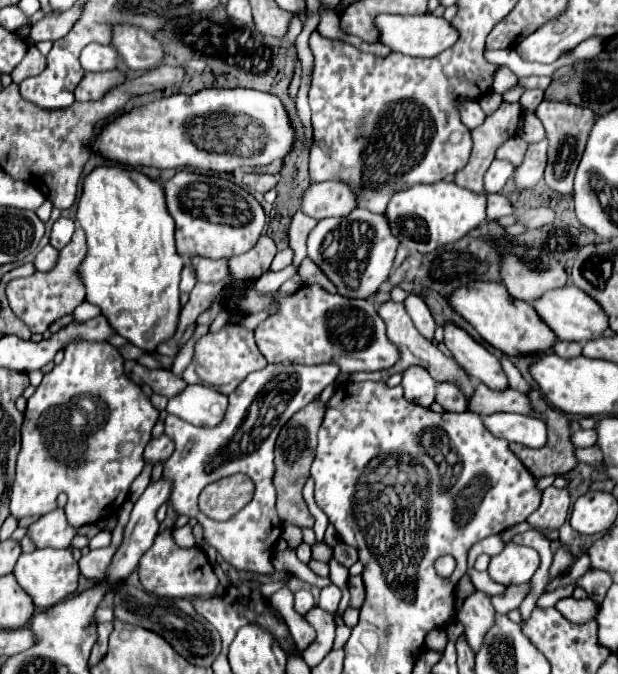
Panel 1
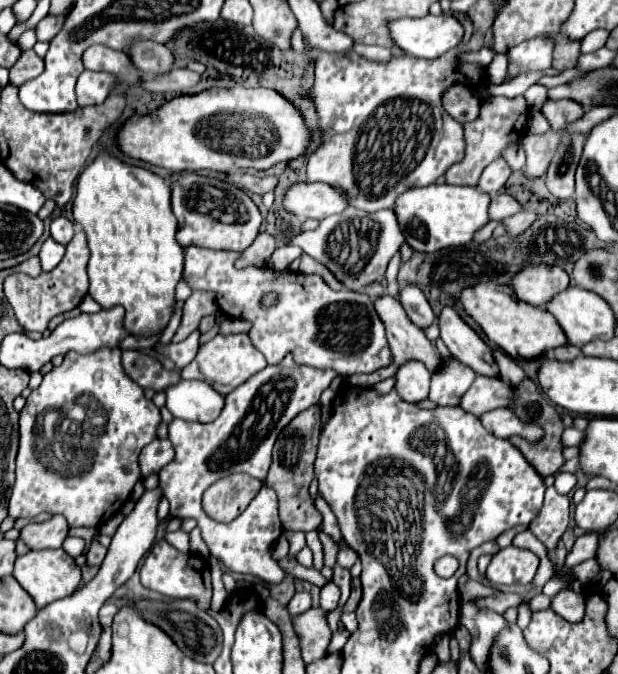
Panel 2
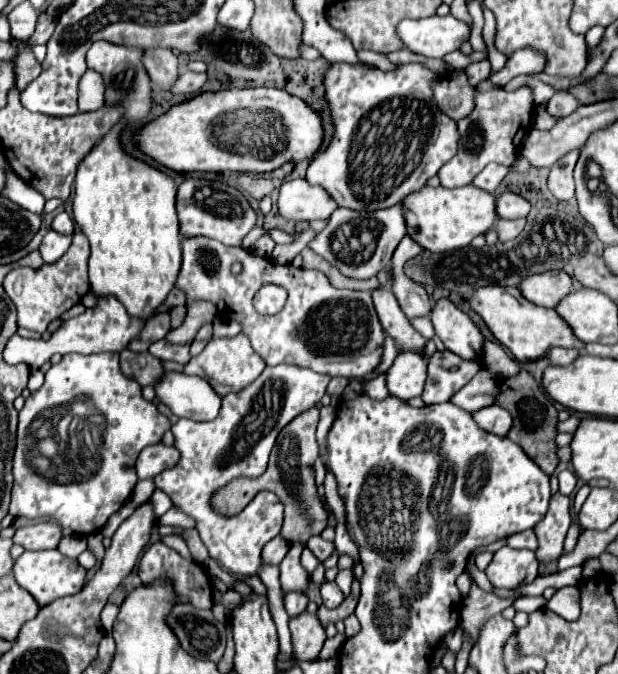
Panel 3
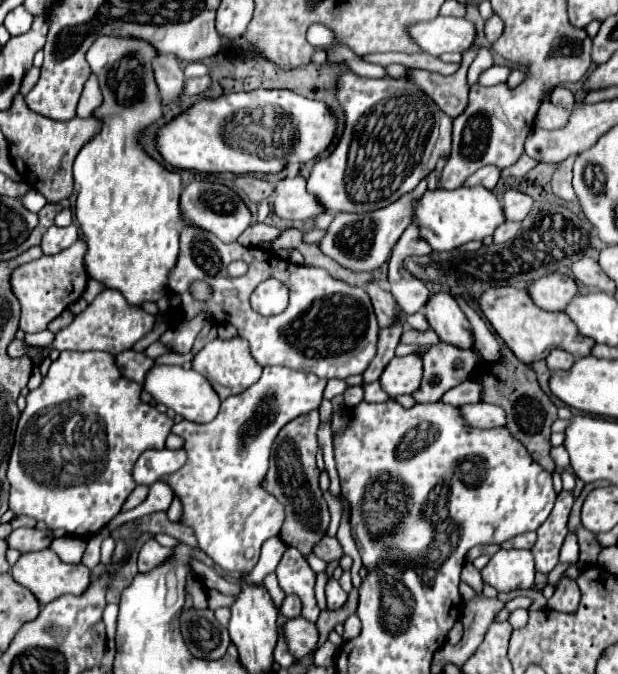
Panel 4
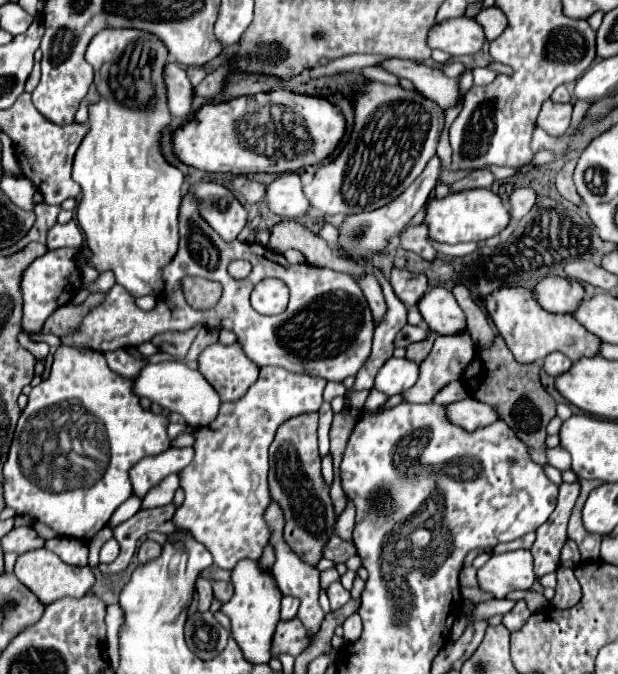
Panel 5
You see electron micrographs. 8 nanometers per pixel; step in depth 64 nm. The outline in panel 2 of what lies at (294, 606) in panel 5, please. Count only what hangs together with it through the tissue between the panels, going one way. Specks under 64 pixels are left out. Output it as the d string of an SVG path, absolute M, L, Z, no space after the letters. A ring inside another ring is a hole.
M296 592L292 596L292 600L288 602L288 612L290 612L290 616L298 616L298 614L306 612L310 606L312 606L310 594L308 592Z

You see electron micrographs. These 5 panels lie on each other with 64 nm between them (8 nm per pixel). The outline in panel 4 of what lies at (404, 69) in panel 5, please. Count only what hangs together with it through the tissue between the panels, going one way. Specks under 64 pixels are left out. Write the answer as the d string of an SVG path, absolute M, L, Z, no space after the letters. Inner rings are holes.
M472 49L462 53L462 66L452 76L442 76L426 70L408 70L412 80L446 112L450 118L458 118L468 106L467 71L476 58L477 52Z

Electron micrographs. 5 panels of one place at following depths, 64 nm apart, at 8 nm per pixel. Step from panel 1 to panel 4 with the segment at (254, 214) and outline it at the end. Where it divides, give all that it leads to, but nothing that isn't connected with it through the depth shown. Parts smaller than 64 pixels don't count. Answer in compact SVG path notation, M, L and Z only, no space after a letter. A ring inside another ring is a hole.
M192 180L188 186L182 188L180 194L180 214L184 224L196 226L218 236L222 242L236 242L238 236L250 226L252 214L242 198L228 186L220 182L206 182L206 180Z

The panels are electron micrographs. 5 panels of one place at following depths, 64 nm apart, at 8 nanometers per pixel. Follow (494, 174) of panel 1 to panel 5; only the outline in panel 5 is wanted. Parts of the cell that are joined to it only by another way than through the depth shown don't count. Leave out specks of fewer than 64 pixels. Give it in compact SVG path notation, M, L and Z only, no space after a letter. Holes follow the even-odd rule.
M482 168L482 170L476 170L472 174L468 174L466 178L454 182L450 186L452 192L458 192L458 190L466 190L466 188L490 188L494 182L494 174L488 170L488 168Z

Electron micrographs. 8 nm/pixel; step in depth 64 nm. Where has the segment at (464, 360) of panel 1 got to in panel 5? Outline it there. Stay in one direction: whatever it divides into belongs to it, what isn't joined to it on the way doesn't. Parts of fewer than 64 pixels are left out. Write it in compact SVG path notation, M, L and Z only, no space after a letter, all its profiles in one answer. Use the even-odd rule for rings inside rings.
M430 288L420 300L418 310L426 324L440 336L456 336L468 328L464 312L460 310L454 294L446 288Z

